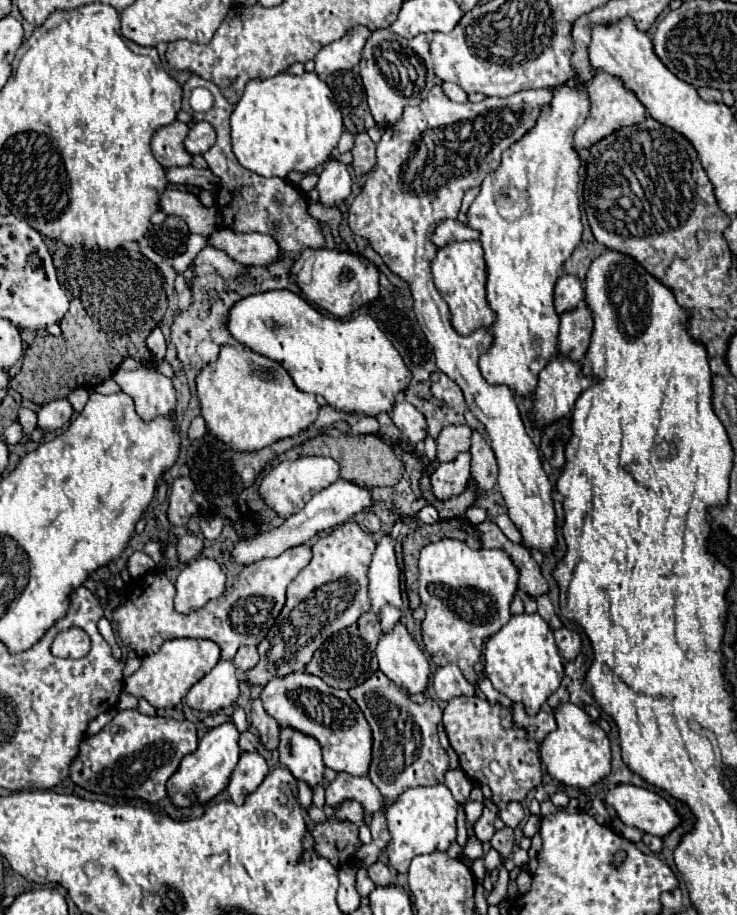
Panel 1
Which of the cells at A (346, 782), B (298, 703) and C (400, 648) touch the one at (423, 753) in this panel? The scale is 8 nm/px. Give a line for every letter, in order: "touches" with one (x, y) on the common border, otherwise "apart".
A: touches (378, 789)
B: touches (367, 724)
C: touches (394, 682)

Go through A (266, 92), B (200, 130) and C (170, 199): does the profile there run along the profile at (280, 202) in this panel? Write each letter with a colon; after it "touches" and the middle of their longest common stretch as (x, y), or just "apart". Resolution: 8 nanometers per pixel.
A: touches (237, 159)
B: touches (213, 130)
C: touches (218, 215)

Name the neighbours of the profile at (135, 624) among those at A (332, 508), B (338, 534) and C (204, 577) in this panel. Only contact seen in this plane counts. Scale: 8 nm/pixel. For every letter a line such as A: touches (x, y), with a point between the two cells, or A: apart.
A: touches (274, 556)
B: touches (285, 596)
C: touches (198, 608)

